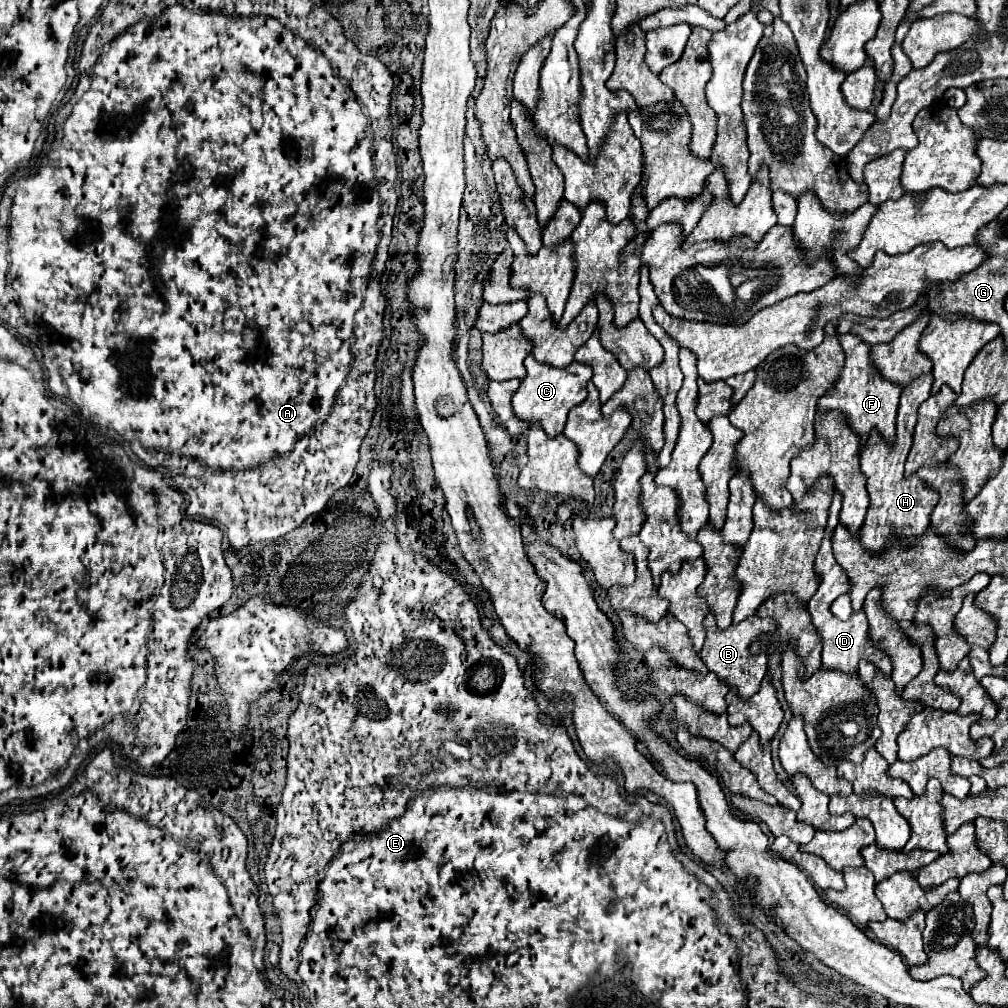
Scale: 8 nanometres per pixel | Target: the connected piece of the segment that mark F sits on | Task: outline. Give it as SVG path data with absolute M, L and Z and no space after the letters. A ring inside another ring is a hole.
M844 333L838 339L846 353L846 363L838 379L834 381L834 387L822 399L818 399L818 407L844 411L848 415L850 427L860 435L862 443L866 443L872 427L876 427L882 433L882 437L888 443L892 443L896 435L896 411L898 411L902 387L892 387L894 383L886 383L886 379L882 379L878 371L874 371L874 363L870 363L870 345L862 337Z

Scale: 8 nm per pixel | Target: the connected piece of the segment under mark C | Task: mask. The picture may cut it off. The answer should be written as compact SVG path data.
M528 355L524 359L524 367L528 371L528 375L522 379L520 389L516 391L516 395L512 397L512 409L514 413L528 421L528 423L536 423L540 421L544 431L552 437L552 435L560 435L564 431L564 423L568 417L568 411L576 405L580 405L586 399L586 383L592 377L590 367L586 367L584 363L576 363L572 361L570 367L558 369L552 367L548 363L540 363L536 361L532 355Z

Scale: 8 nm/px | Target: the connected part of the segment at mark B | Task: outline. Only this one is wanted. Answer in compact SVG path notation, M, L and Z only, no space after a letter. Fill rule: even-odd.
M708 613L706 619L704 619L704 625L706 625L706 641L704 641L700 657L708 665L708 671L716 673L728 687L736 687L738 695L742 699L752 697L760 689L760 681L766 675L766 661L768 661L768 657L766 657L764 651L758 653L758 655L752 655L750 653L750 645L760 641L760 637L764 637L766 647L768 647L772 631L776 631L776 621L772 617L760 619L760 617L754 615L750 619L744 619L742 623L730 625L726 631L718 631L714 613Z

